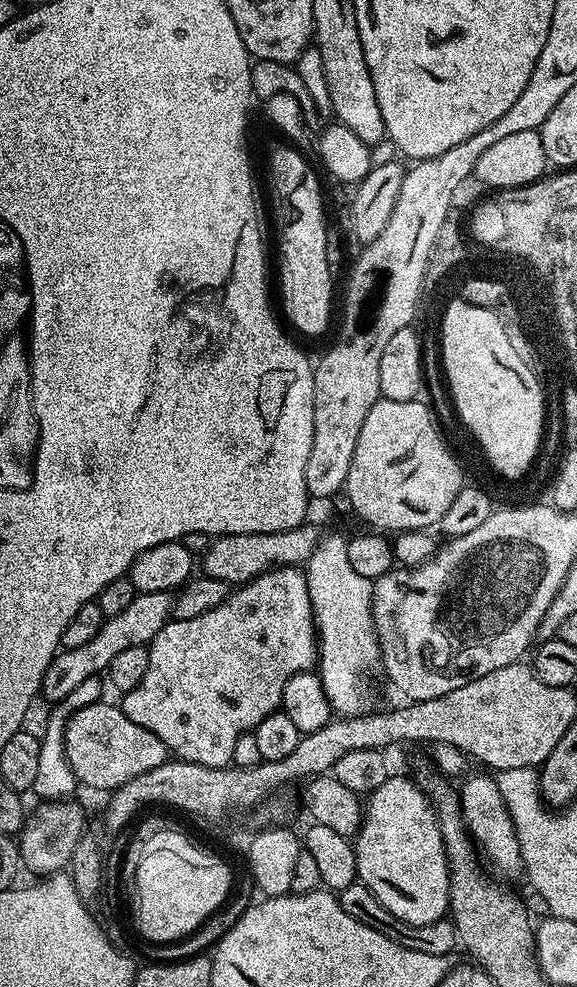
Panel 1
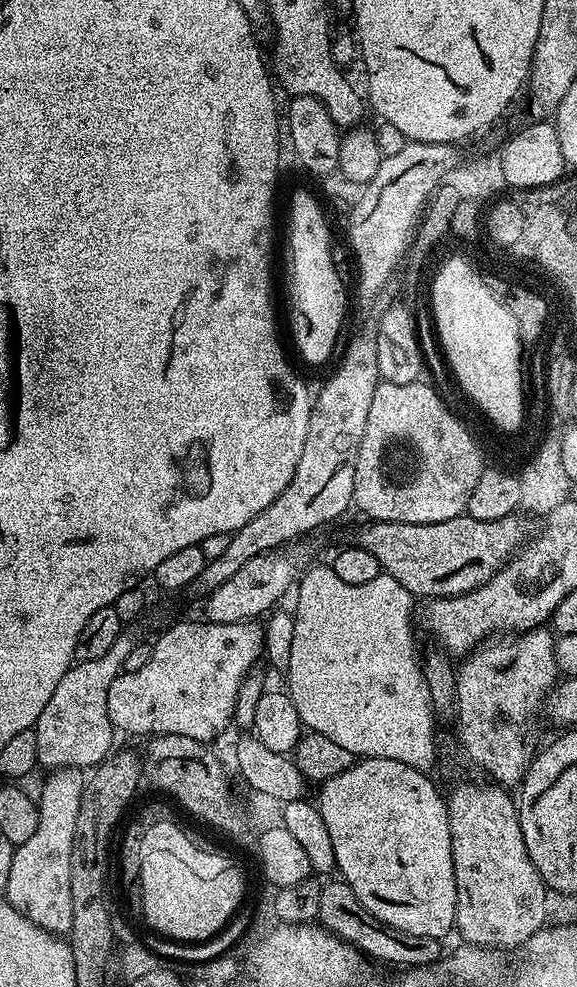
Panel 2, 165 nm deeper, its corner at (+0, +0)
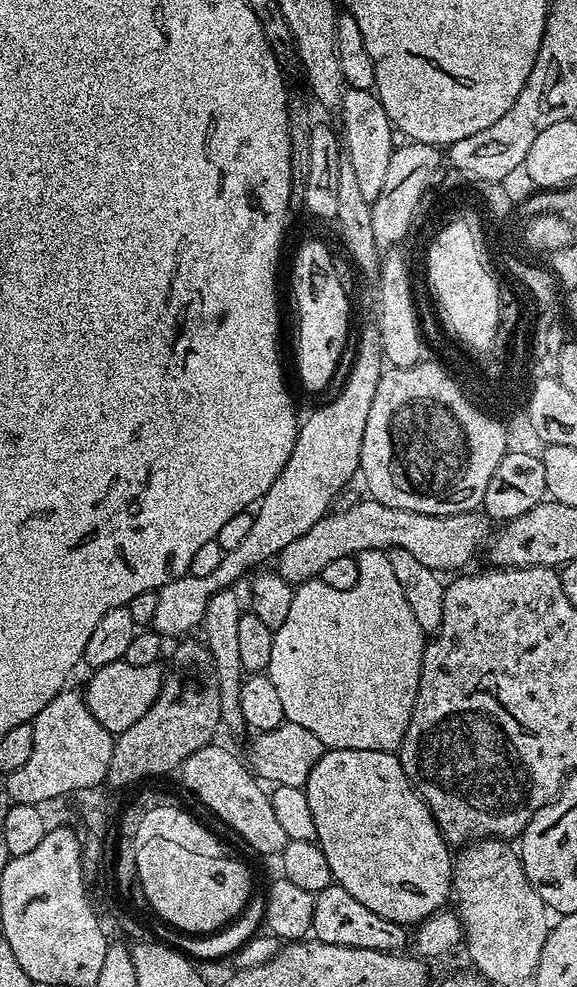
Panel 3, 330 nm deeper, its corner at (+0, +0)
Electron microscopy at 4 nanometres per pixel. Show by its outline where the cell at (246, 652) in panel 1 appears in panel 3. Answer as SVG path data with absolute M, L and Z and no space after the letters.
M124 659L110 662L110 666L102 666L91 673L88 689L83 689L83 698L88 703L91 714L113 734L130 730L146 710L158 698L160 686L164 682L164 672L159 663L150 666L130 666Z

